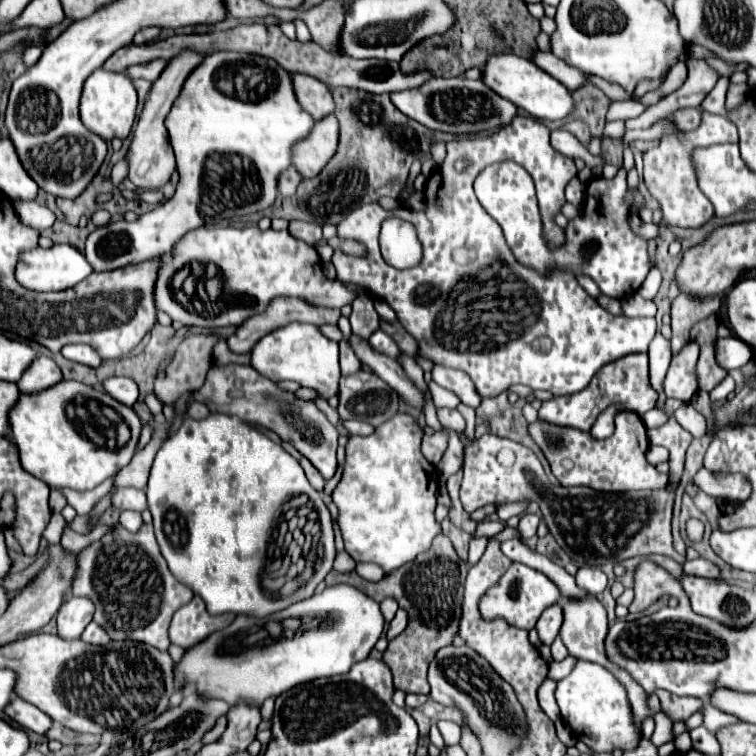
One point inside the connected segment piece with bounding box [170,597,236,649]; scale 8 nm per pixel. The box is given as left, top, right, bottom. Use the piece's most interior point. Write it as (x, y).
(192, 623)

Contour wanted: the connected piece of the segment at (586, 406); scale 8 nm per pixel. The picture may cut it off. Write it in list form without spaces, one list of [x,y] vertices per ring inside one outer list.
[[[630,353],[626,357],[620,357],[618,361],[612,361],[604,365],[590,381],[590,385],[578,393],[552,397],[542,403],[538,415],[540,419],[546,419],[556,425],[570,425],[582,431],[590,431],[596,417],[606,409],[610,403],[622,403],[628,411],[634,411],[638,415],[644,415],[648,409],[654,409],[656,405],[656,391],[648,385],[648,355],[646,353]]]

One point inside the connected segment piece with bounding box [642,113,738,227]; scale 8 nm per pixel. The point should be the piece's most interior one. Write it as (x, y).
(668, 176)

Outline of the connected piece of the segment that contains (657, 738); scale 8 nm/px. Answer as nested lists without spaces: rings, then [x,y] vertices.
[[[659,712],[654,717],[655,729],[652,734],[652,741],[656,743],[656,747],[674,741],[674,733],[672,733],[672,725],[674,721],[670,717],[666,717],[663,712]]]

